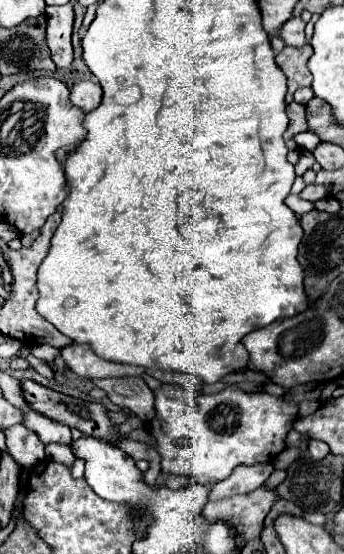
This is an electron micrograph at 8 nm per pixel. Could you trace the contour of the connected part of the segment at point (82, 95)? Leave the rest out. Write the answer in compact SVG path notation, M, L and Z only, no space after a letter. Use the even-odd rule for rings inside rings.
M92 80L78 82L70 90L70 102L82 108L84 112L92 112L94 108L98 108L100 100L102 100L102 88L98 82L92 82Z

